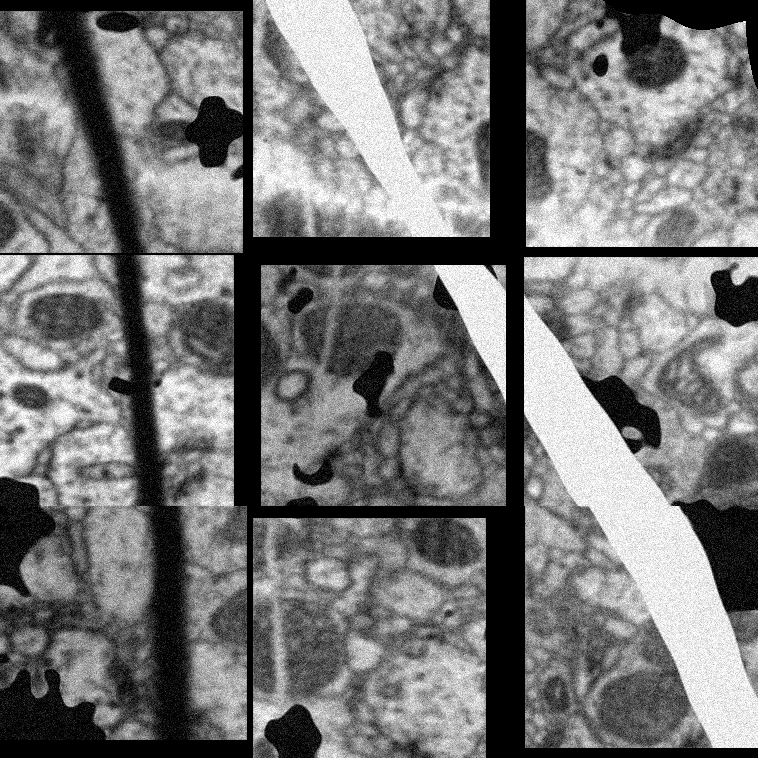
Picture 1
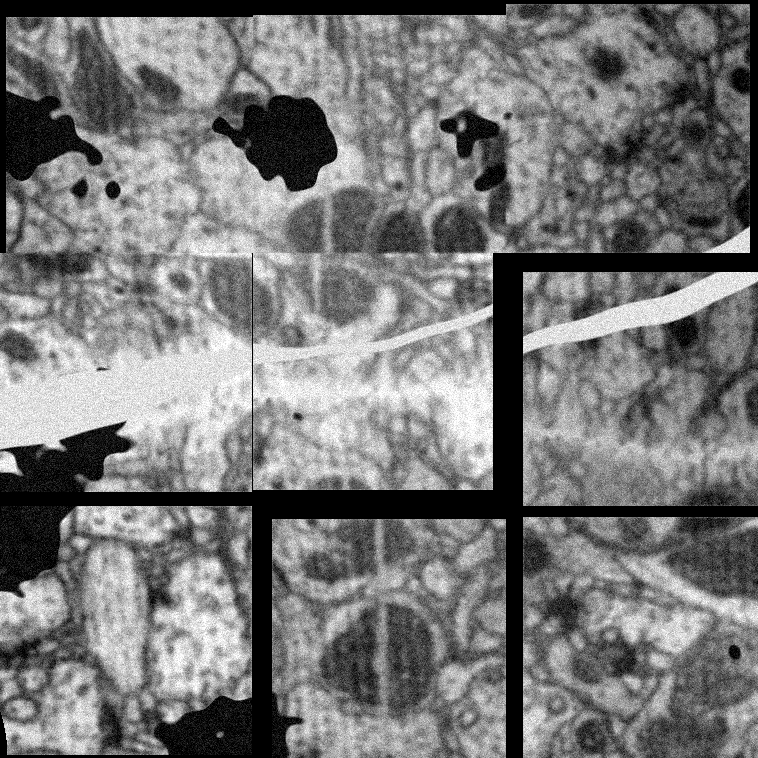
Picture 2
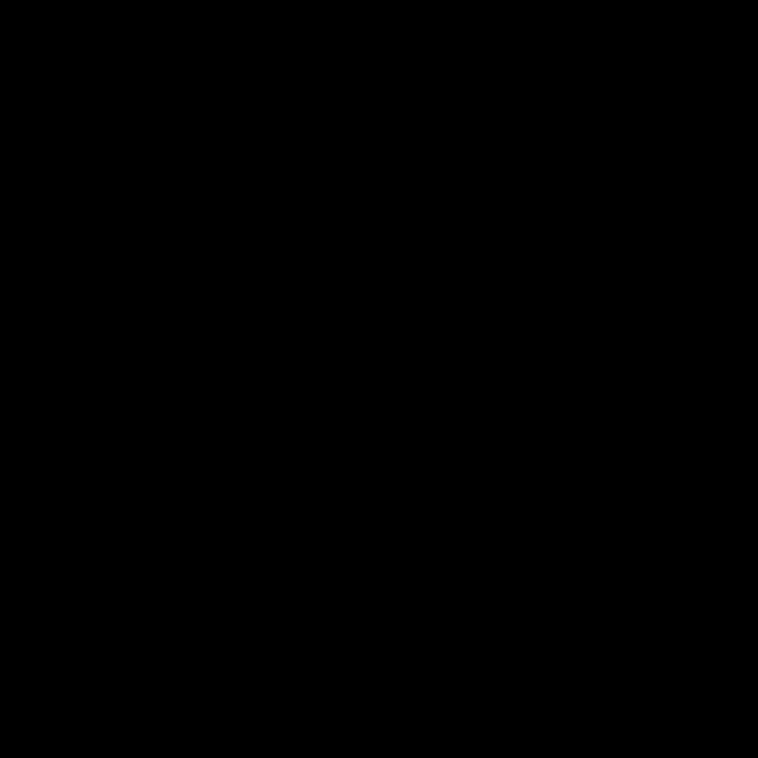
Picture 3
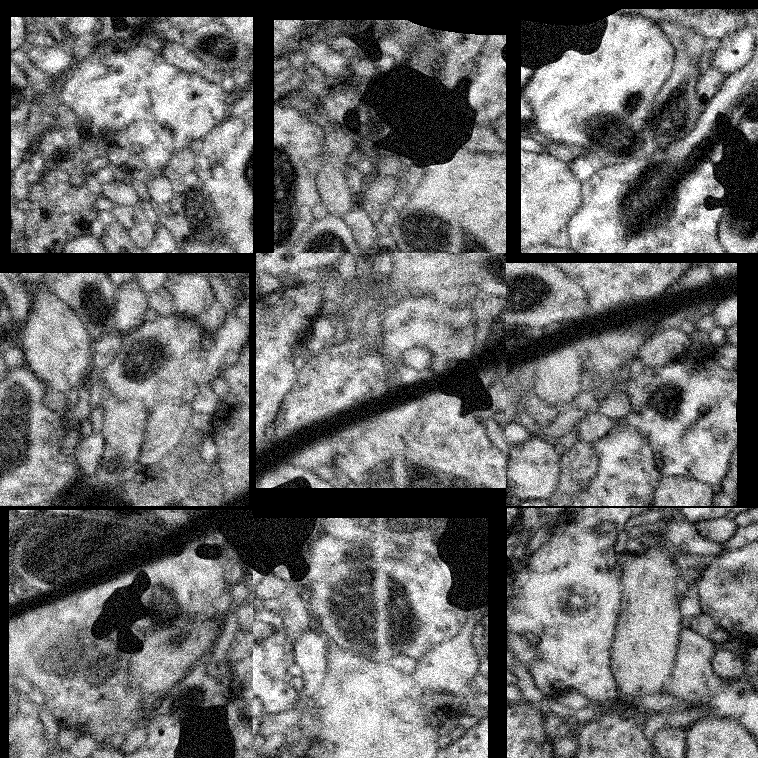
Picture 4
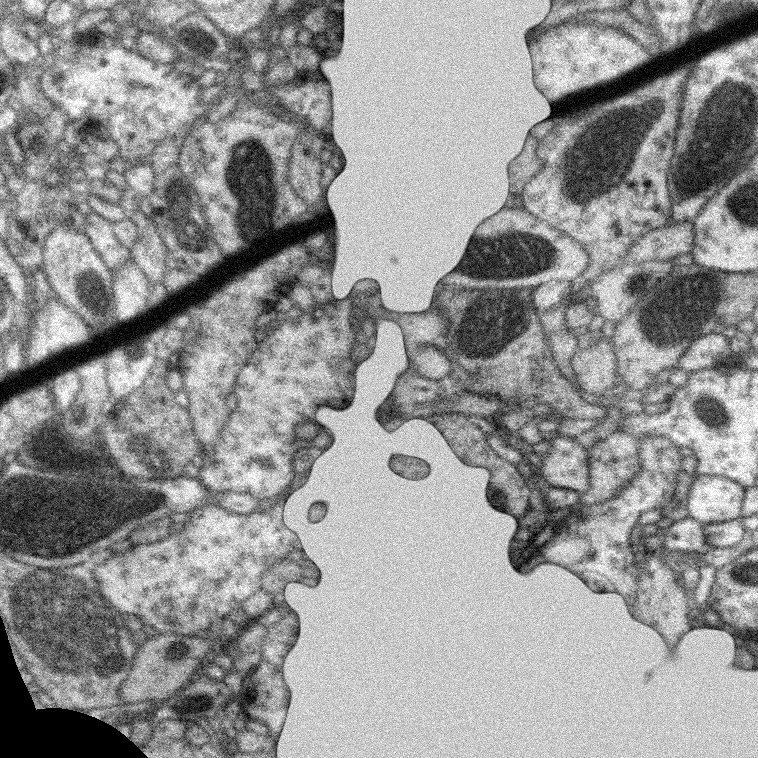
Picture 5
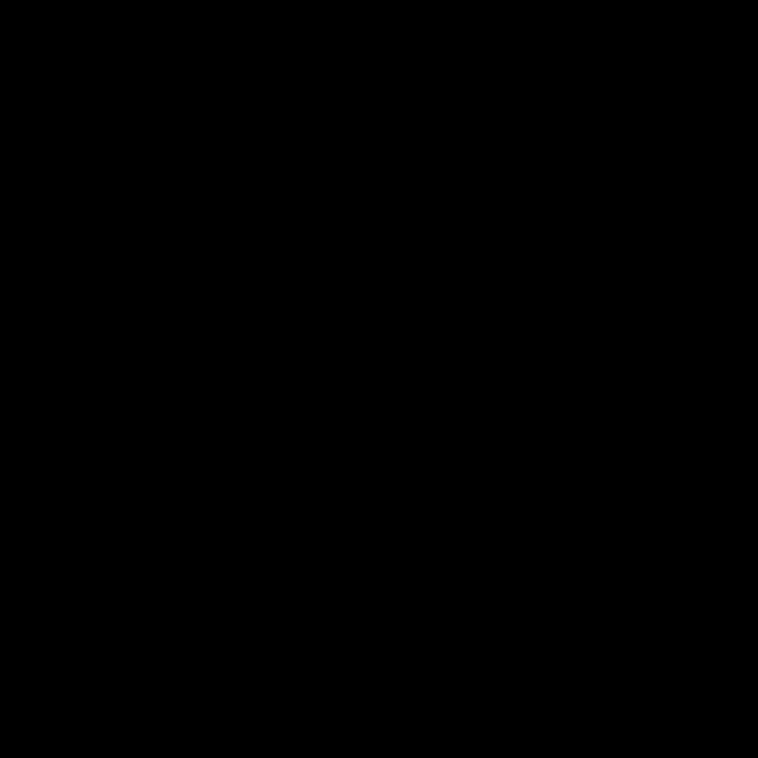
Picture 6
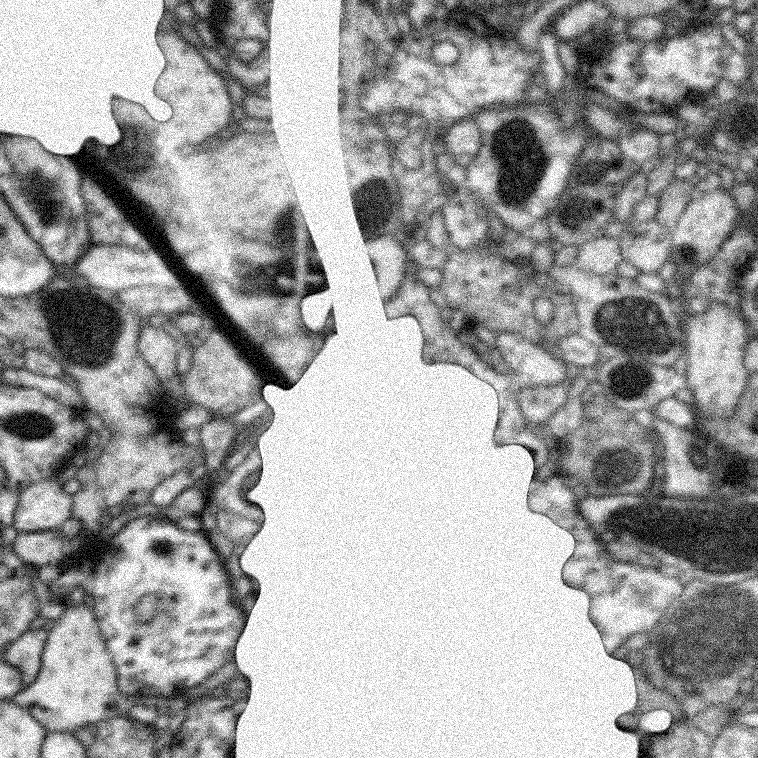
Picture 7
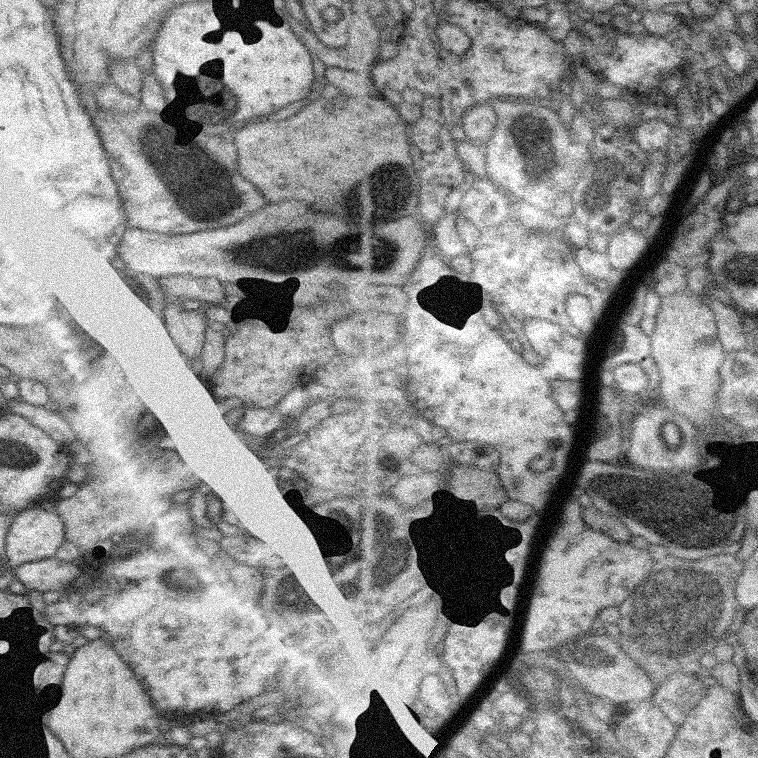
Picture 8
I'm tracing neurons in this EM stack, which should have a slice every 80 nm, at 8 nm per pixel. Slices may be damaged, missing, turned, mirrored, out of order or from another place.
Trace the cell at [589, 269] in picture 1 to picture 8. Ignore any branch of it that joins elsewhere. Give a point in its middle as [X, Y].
[631, 251]

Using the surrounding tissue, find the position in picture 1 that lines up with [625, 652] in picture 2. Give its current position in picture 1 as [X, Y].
[586, 618]

